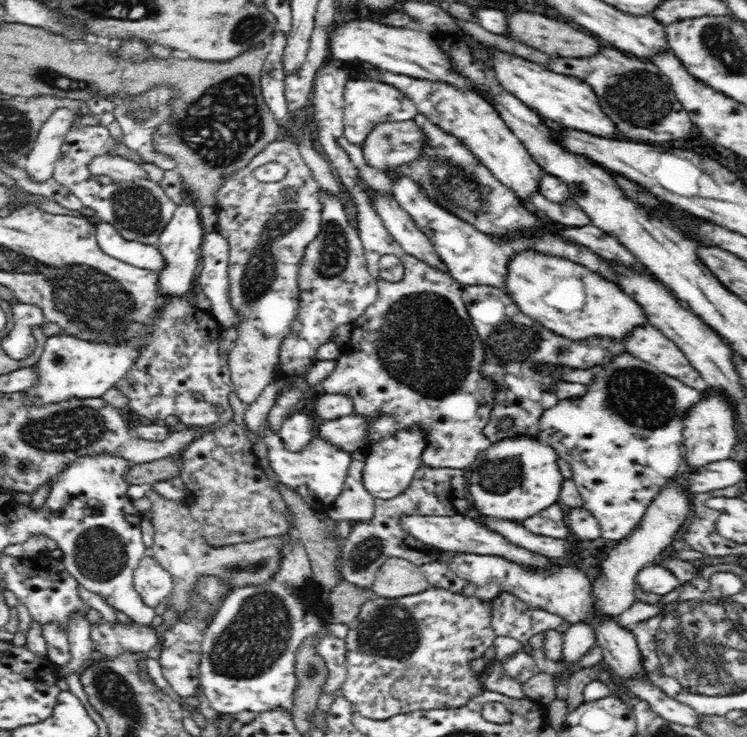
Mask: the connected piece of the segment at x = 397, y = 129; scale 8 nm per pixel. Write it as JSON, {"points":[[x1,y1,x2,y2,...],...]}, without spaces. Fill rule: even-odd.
{"points":[[410,120,382,122,363,140,362,153,370,167,388,174,400,164,422,158,424,140,422,129]]}

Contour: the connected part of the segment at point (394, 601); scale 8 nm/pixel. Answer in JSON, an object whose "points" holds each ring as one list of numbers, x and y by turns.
{"points":[[430,588,416,595,402,596,398,598,374,598,360,606,359,614,348,624,347,636,344,638,348,649,346,667,346,681,343,682,341,694,355,706,360,716,370,720,382,721,400,714,409,714,415,711,430,711,434,708,462,708,474,697,483,694,483,683,477,678,477,673,471,668,471,663,477,658,484,657,484,653,497,634,492,628,493,600,481,599,476,596,466,597,460,593,444,590,443,588]]}

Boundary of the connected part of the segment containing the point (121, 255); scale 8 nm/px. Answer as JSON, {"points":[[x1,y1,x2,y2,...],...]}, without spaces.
{"points":[[109,222,97,224,96,237,100,249,108,256,138,268,159,273,165,265,160,250,154,246,125,240]]}

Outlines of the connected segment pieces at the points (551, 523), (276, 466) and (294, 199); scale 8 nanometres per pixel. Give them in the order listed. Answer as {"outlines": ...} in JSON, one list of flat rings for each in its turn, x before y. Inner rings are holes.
{"outlines":[[[558,502,526,518,521,523,532,534,566,539,569,528,564,520,566,520,566,509]],[[267,423,264,432,262,432,262,438,268,449,269,465,279,482,301,496,302,500,309,505,317,516,325,518,325,513,342,492,348,467,352,462,350,452,344,452,341,448,332,446,317,435,302,450,290,452,286,450,285,442,282,442,279,433,274,432,267,426]],[[278,139,274,143,267,144,244,168,241,168,238,172,234,172,232,176,226,176,226,180,222,182,222,186,220,186,220,188,218,188,218,192,216,192,216,202,214,206,216,206,216,211,218,213,218,221,216,222,215,230,220,233,221,236,228,241,228,245,230,245,228,267,230,304,232,305,232,309,236,312,236,315,242,319,242,324,237,324,235,326,235,333,237,334,237,337,234,339,232,350,227,353,227,363,229,364,229,369,231,372,230,376,233,384,233,390,244,404,249,405,252,404,258,396,260,396,260,393,264,390,264,388,276,380,277,376,274,366,276,366,278,362,280,345,282,344,286,334,290,332,290,328,298,315,298,272,300,270,302,260,304,260,306,248,318,237,318,233,321,229,321,213,323,210,322,191,312,175,310,167,300,156,298,144,296,145,290,141],[272,161,280,162,280,164,286,166,288,170,286,177,280,180,280,182,259,182,254,177,254,169]]]}

